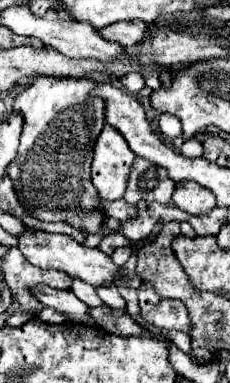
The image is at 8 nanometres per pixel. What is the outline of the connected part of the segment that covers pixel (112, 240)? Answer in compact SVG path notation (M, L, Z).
M111 233L106 235L100 242L98 248L107 255L111 255L116 248L121 246L131 246L130 240L121 233Z

